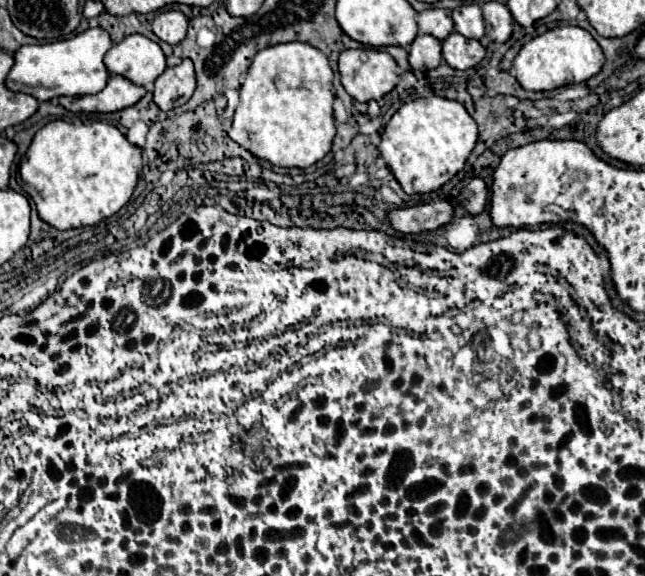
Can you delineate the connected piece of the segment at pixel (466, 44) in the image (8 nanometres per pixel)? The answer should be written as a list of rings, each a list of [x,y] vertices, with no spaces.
[[[451,33],[443,41],[443,59],[453,69],[471,69],[485,57],[485,47],[475,39],[465,39],[463,35]]]

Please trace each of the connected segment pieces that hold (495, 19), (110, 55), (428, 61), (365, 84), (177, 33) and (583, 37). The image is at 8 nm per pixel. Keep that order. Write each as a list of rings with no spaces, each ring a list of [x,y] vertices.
[[[489,1],[483,5],[483,17],[485,17],[485,31],[489,41],[505,43],[513,33],[513,17],[507,9],[507,5]]]
[[[129,35],[113,45],[105,53],[103,63],[109,75],[121,75],[141,87],[151,85],[165,71],[161,47],[143,35]]]
[[[417,35],[409,47],[409,63],[417,71],[429,71],[441,63],[441,41],[431,35]]]
[[[349,49],[339,55],[345,91],[361,103],[381,99],[399,81],[395,59],[379,49]]]
[[[173,9],[163,11],[153,19],[151,29],[161,41],[165,41],[169,45],[177,45],[177,43],[181,43],[185,39],[187,17],[181,11],[173,11]]]
[[[565,25],[545,31],[543,35],[537,35],[529,43],[525,43],[513,61],[513,75],[523,89],[551,91],[563,85],[587,81],[601,71],[603,63],[605,55],[589,31]]]

